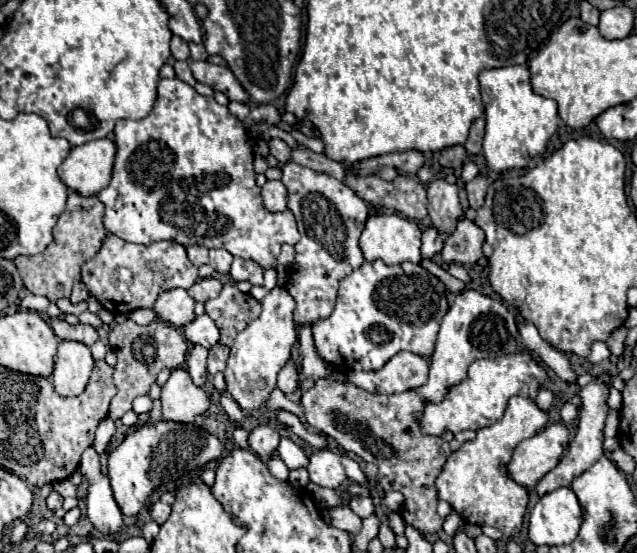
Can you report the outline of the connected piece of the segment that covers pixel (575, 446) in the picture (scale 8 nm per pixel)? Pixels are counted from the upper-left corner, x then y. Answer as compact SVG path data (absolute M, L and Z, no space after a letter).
M600 374L600 376L594 376L594 380L590 384L586 384L582 390L580 390L580 400L582 400L582 406L580 406L580 418L578 418L578 432L574 436L574 440L570 442L570 450L566 452L566 456L560 460L560 464L548 472L538 484L536 484L536 492L540 496L544 496L546 492L552 492L560 486L570 486L570 482L580 476L584 470L588 470L594 462L598 462L602 458L602 444L604 444L604 424L606 424L606 416L610 412L610 406L608 406L608 390L612 386L612 376L608 374Z

